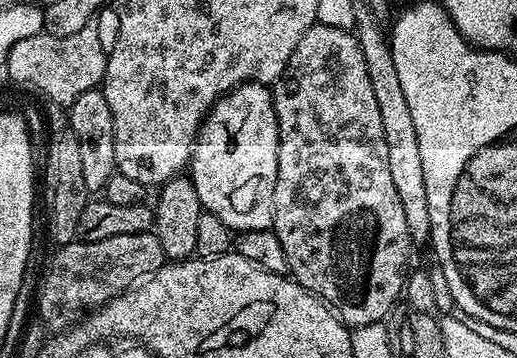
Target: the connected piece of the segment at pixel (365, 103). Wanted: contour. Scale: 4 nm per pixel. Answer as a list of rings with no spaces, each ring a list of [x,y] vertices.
[[[318,23],[309,27],[301,35],[301,43],[293,51],[283,76],[273,85],[275,114],[279,124],[279,154],[277,155],[277,183],[273,191],[275,216],[273,228],[281,247],[285,247],[285,259],[290,276],[304,285],[310,293],[326,303],[348,326],[365,323],[386,322],[392,309],[403,297],[403,282],[406,281],[411,261],[413,242],[409,227],[405,224],[405,207],[401,207],[401,198],[397,195],[397,186],[389,172],[389,154],[385,148],[385,130],[381,127],[381,107],[373,96],[373,83],[369,83],[369,67],[365,67],[365,55],[361,55],[359,40],[350,29],[329,27]]]

